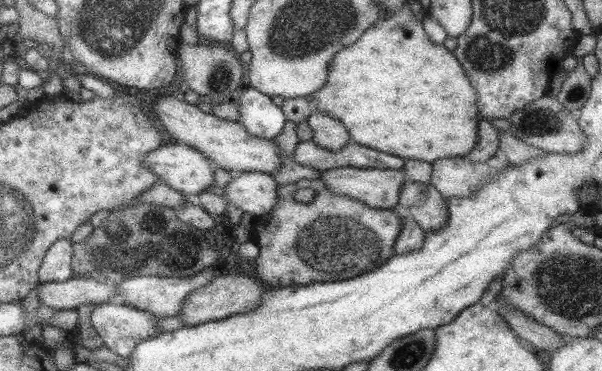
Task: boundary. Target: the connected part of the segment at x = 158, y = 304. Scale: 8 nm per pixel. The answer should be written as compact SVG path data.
M200 270L199 273L185 275L183 277L135 275L115 284L117 295L112 298L112 302L133 306L140 309L140 311L151 313L157 318L177 316L180 313L179 305L181 305L185 293L191 293L191 291L195 291L198 287L207 285L214 276L211 271L203 270Z

